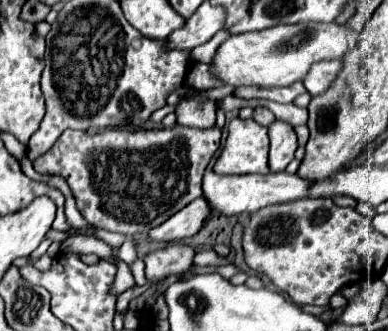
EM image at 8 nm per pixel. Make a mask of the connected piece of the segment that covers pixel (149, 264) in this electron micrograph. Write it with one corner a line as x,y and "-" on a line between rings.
170,245
166,249
158,249
144,257
146,279
160,281
170,275
182,275
192,267
194,249
186,245

